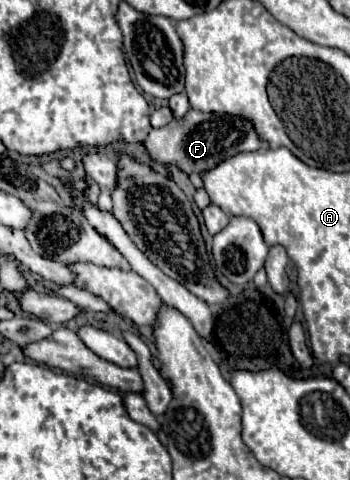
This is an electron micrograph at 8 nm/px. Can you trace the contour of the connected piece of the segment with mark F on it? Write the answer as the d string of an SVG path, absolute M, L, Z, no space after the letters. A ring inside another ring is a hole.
M189 110L183 118L171 120L171 124L151 130L147 140L145 140L147 152L153 160L161 164L171 164L177 162L177 166L185 172L205 172L215 168L221 160L235 156L237 152L255 152L265 148L263 140L259 140L259 134L255 132L251 120L241 118L241 116L231 116L231 114L205 114L199 110Z

